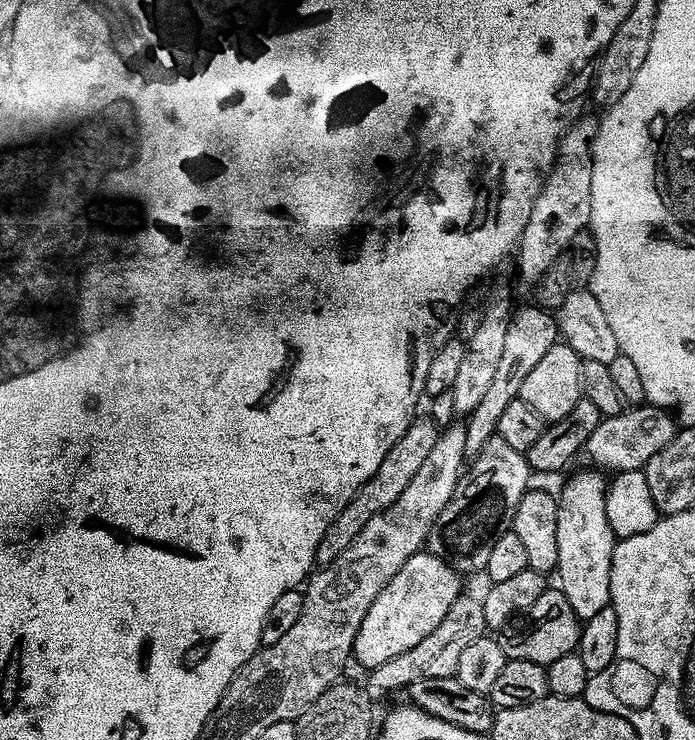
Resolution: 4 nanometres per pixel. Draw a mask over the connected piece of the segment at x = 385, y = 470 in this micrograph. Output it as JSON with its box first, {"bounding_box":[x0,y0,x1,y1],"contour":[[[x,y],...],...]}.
{"bounding_box":[335,418,438,529],"contour":[[[428,418],[413,419],[406,434],[402,434],[402,438],[398,438],[398,442],[388,451],[386,458],[382,458],[382,466],[378,466],[376,473],[356,491],[356,497],[336,517],[335,527],[338,529],[346,527],[347,524],[354,523],[353,525],[355,525],[361,518],[367,518],[373,516],[375,512],[386,510],[386,506],[395,502],[398,494],[402,494],[402,490],[406,490],[406,486],[410,486],[410,478],[414,478],[414,474],[418,474],[418,469],[422,467],[422,462],[426,462],[430,450],[434,450],[437,435],[438,428],[432,420]]]}

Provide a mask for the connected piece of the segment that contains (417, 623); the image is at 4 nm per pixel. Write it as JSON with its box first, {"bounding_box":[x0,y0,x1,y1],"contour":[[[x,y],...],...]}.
{"bounding_box":[352,550,462,670],"contour":[[[421,550],[412,555],[404,563],[402,570],[398,570],[398,574],[394,574],[394,578],[390,578],[388,585],[377,594],[374,602],[370,602],[370,610],[366,610],[358,634],[352,643],[355,663],[357,660],[358,663],[365,664],[365,669],[371,670],[382,662],[402,654],[403,651],[418,646],[418,642],[422,642],[422,638],[426,638],[426,634],[430,634],[430,630],[434,630],[434,626],[438,626],[438,622],[446,618],[450,606],[454,606],[456,599],[462,595],[460,580],[461,573],[451,568],[444,557],[436,556],[430,550]]]}

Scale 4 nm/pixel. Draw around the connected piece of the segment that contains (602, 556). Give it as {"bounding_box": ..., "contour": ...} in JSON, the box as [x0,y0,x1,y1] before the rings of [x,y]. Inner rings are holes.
{"bounding_box":[555,472,617,622],"contour":[[[576,472],[572,480],[564,484],[564,489],[558,492],[558,562],[555,575],[560,575],[558,587],[566,594],[566,602],[574,610],[581,622],[589,620],[598,610],[609,607],[610,566],[612,552],[616,548],[617,537],[610,530],[607,518],[606,500],[609,481],[603,480],[601,473]]]}

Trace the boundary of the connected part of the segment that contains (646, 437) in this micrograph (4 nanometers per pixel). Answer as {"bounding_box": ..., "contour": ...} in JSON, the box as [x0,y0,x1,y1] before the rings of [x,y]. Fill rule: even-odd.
{"bounding_box":[586,402,678,473],"contour":[[[647,402],[639,406],[625,407],[623,412],[605,416],[599,426],[590,434],[586,445],[586,456],[593,460],[600,470],[609,468],[609,473],[635,472],[643,469],[659,451],[663,450],[677,436],[678,424],[667,411]]]}

